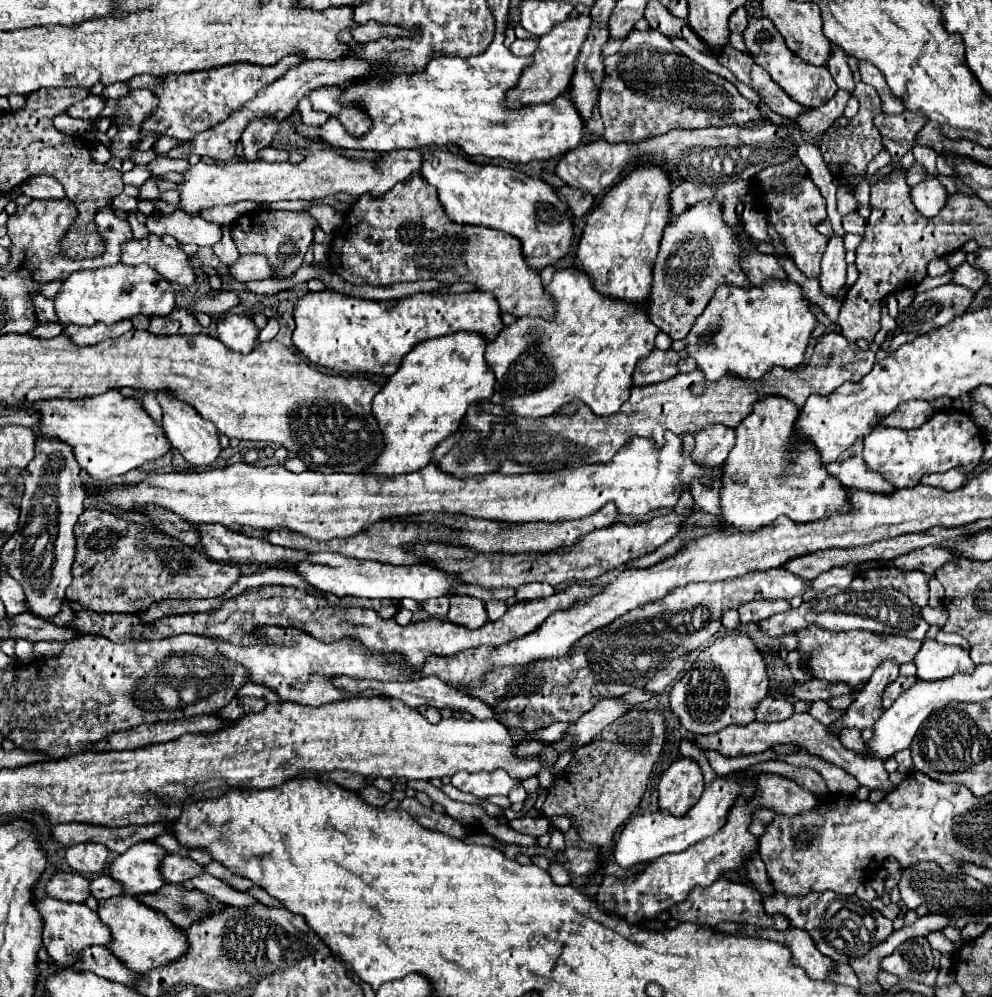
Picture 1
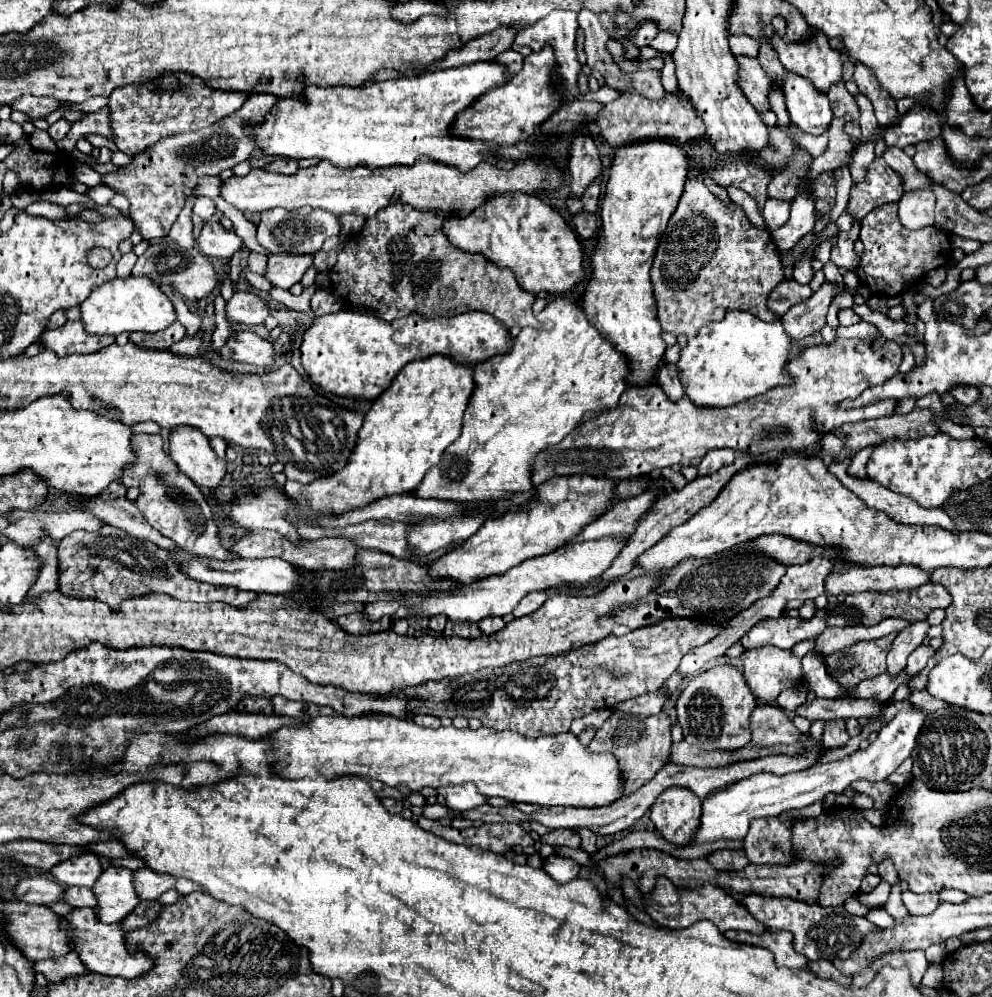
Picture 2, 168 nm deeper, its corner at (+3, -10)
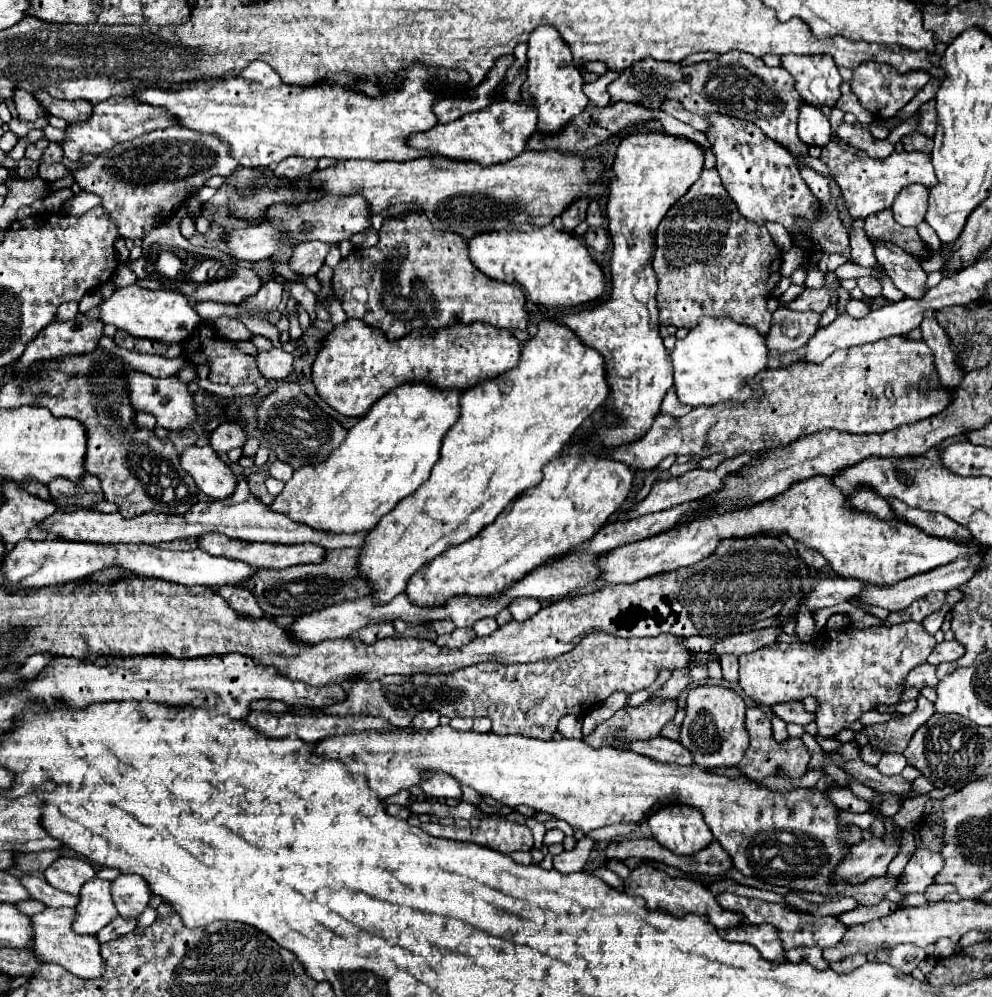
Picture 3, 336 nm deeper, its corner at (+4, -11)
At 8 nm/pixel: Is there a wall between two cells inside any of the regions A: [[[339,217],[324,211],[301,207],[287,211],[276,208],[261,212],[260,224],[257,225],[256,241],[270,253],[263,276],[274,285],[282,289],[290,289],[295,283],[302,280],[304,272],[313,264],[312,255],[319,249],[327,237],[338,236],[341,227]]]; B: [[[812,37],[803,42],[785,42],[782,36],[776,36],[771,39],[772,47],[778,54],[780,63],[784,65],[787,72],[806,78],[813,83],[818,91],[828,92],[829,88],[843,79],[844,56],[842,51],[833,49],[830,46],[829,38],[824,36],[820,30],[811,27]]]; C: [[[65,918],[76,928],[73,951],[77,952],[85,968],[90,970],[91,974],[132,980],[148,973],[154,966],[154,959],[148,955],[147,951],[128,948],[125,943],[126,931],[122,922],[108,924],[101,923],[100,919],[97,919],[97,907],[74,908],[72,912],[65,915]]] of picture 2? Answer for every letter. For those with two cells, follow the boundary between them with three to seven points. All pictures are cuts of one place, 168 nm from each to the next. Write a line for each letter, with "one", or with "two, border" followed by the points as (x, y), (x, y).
A: two, border (270, 254), (291, 254), (311, 255)
B: one
C: one

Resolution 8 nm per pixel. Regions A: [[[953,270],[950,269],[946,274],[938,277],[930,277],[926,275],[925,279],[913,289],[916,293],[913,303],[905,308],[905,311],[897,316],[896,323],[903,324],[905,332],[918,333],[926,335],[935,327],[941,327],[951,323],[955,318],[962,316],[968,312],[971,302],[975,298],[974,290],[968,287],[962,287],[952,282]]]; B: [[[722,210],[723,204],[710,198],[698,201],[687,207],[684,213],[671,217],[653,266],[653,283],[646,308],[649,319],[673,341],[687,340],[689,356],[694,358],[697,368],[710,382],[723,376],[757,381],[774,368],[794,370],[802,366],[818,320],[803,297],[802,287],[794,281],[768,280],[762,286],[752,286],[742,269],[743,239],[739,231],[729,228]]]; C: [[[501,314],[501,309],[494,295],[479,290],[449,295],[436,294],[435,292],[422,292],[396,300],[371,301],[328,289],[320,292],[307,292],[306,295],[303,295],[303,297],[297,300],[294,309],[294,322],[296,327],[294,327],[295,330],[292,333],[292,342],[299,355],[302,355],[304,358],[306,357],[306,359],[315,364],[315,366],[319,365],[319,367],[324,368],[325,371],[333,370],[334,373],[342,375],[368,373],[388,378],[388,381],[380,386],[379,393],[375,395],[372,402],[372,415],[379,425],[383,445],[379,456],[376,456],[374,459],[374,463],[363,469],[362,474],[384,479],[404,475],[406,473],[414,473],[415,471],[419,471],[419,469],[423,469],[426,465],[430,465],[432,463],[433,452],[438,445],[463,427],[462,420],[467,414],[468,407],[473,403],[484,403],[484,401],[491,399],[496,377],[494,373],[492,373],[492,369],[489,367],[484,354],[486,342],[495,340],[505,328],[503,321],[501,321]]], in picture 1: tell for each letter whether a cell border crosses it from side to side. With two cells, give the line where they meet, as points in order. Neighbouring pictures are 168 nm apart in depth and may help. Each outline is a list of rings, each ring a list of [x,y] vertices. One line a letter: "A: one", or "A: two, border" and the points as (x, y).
A: two, border (951, 282), (929, 288), (916, 295)
B: two, border (752, 288), (746, 289), (735, 285), (720, 285), (711, 300), (694, 319), (686, 338)
C: two, border (486, 341), (477, 332), (472, 331), (457, 331), (421, 341), (387, 377)

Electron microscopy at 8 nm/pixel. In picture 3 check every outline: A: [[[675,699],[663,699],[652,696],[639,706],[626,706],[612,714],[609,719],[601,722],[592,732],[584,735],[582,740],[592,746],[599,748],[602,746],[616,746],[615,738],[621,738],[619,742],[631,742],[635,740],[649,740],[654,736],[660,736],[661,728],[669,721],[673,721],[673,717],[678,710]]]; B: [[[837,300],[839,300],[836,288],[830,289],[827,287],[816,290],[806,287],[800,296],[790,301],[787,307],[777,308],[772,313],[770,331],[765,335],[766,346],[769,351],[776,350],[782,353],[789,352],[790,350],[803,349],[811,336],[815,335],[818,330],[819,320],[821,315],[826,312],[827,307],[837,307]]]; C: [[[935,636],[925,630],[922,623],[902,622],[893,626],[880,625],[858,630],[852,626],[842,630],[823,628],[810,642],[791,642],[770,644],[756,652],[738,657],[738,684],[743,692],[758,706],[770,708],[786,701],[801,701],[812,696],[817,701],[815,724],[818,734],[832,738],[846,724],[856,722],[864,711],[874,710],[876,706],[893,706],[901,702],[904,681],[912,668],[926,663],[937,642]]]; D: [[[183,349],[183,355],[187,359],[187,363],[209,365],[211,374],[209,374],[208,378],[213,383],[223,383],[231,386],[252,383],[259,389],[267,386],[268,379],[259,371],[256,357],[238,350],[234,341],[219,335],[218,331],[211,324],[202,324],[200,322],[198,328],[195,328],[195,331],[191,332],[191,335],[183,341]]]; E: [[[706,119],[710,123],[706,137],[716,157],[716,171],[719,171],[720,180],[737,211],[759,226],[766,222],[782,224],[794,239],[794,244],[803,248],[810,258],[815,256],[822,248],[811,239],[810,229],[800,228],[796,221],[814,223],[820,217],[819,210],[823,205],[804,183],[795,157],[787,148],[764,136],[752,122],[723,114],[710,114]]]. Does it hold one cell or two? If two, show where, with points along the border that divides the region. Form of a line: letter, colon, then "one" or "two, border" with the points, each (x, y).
A: one
B: two, border (785, 307), (791, 310), (816, 311), (820, 315)
C: one
D: one
E: one

